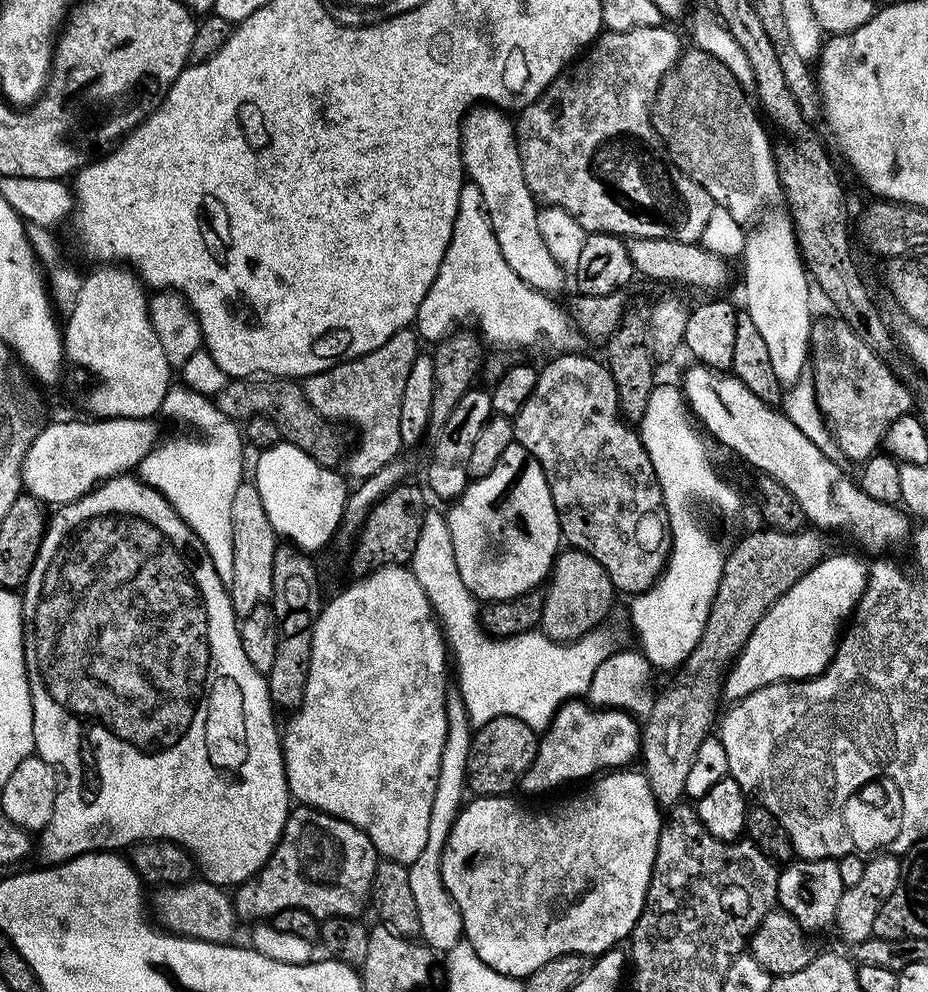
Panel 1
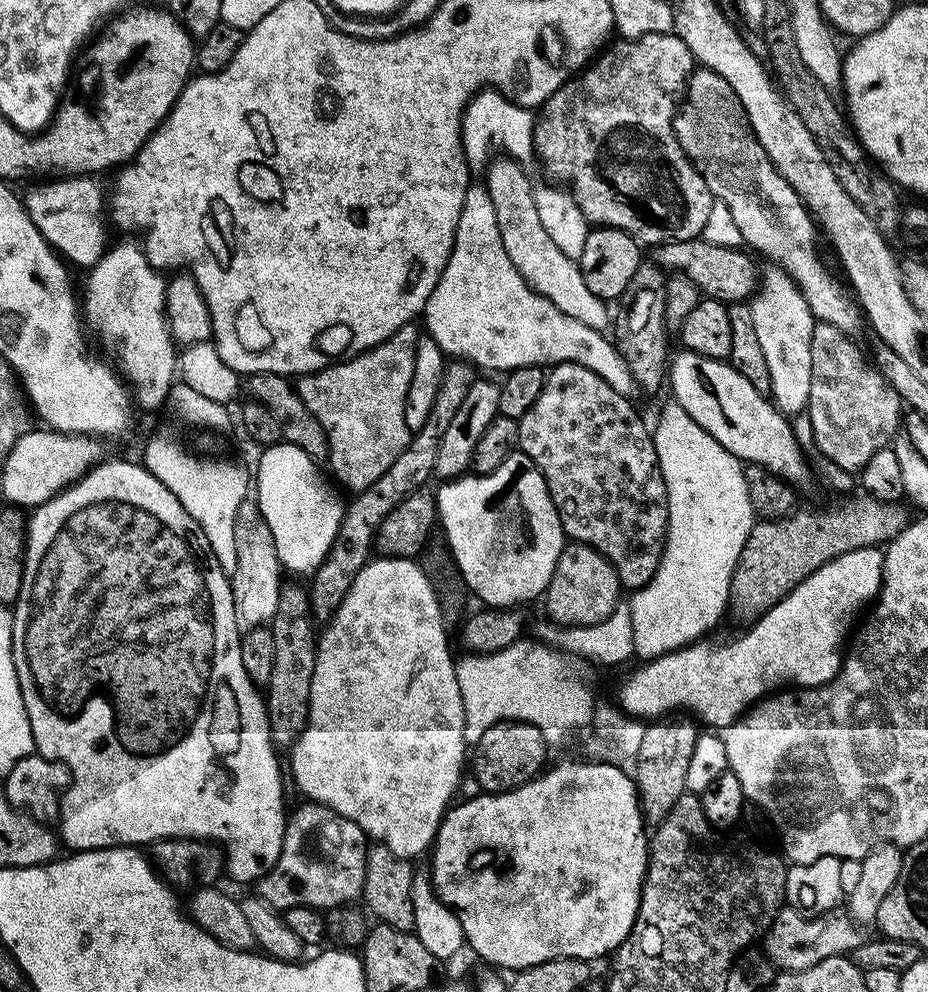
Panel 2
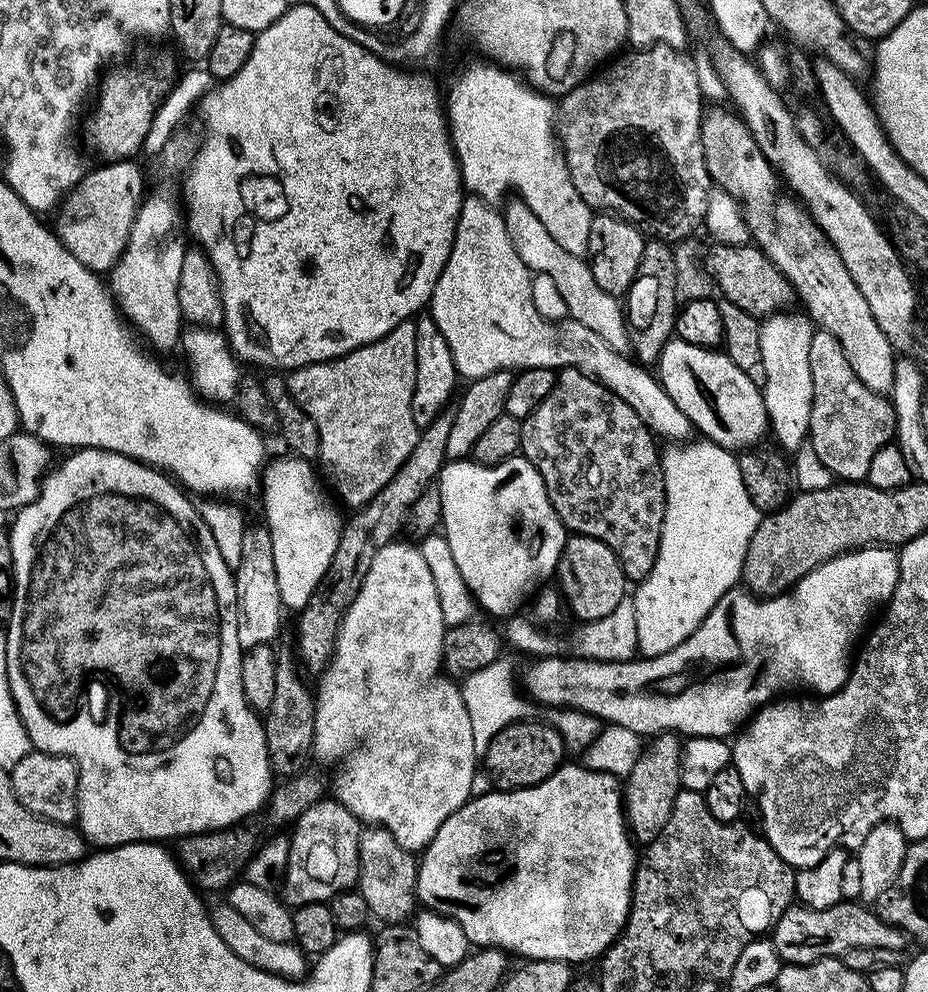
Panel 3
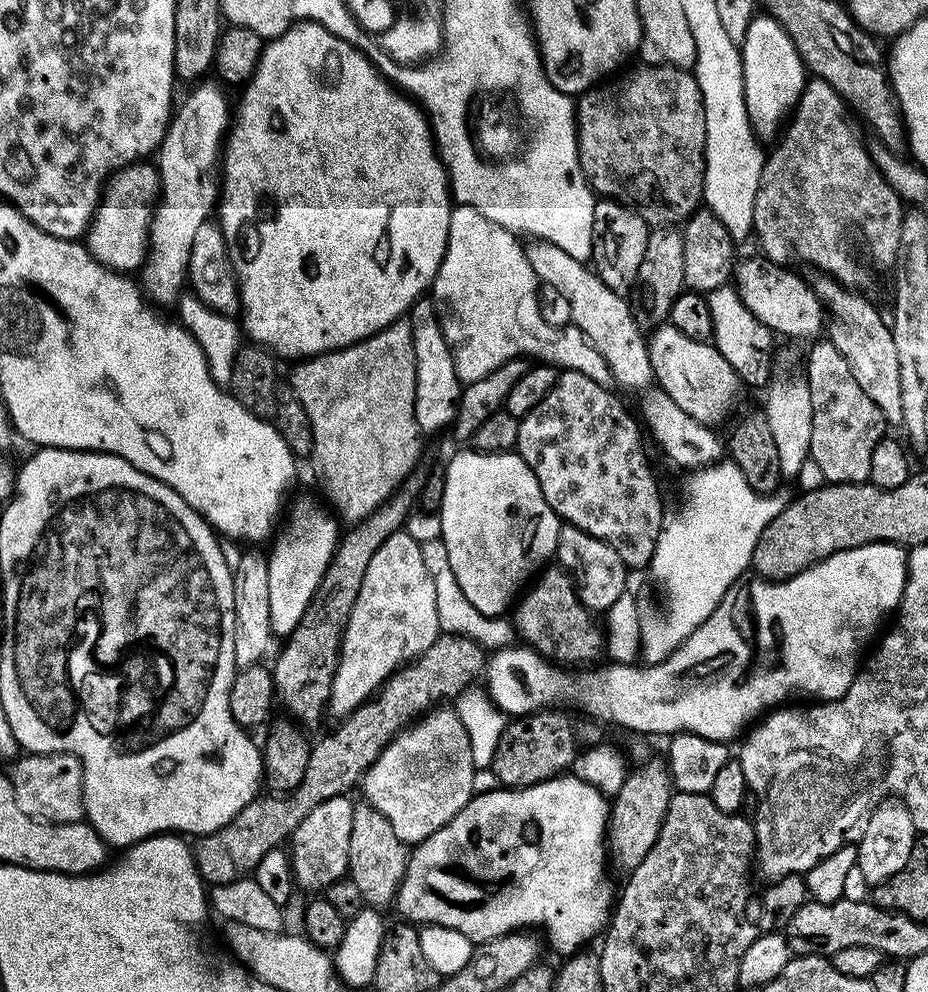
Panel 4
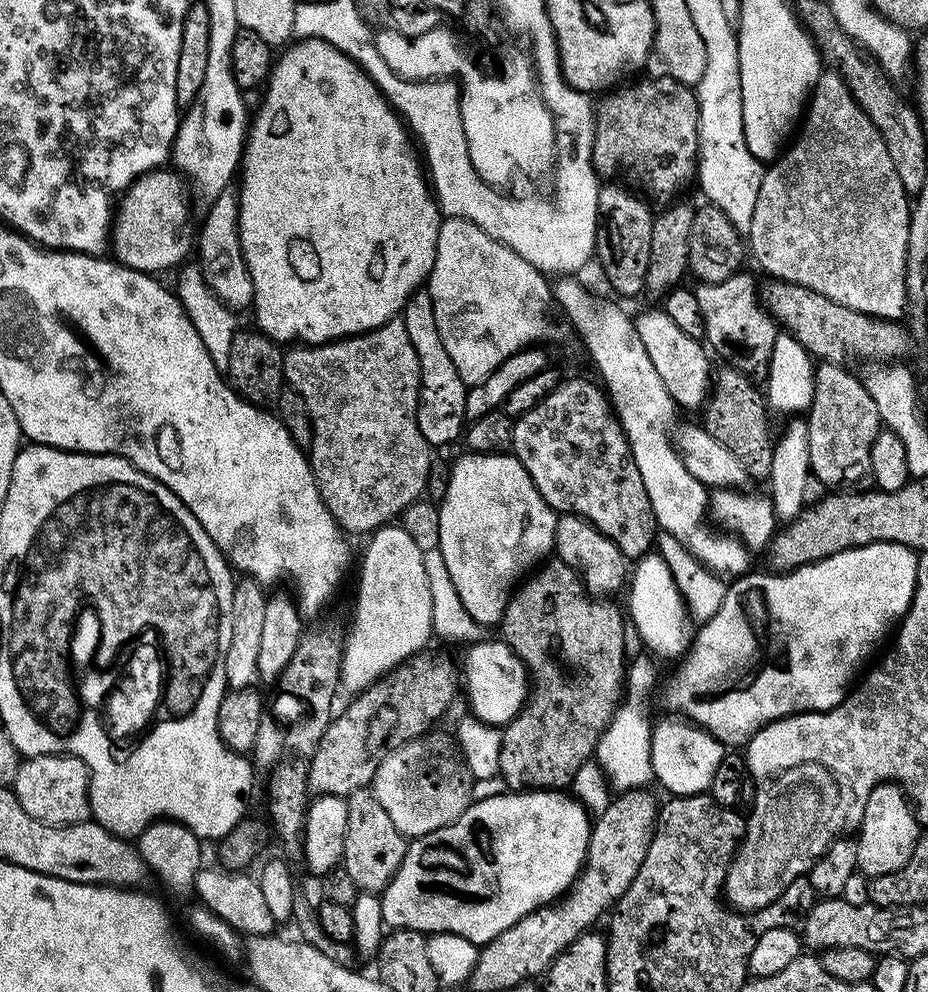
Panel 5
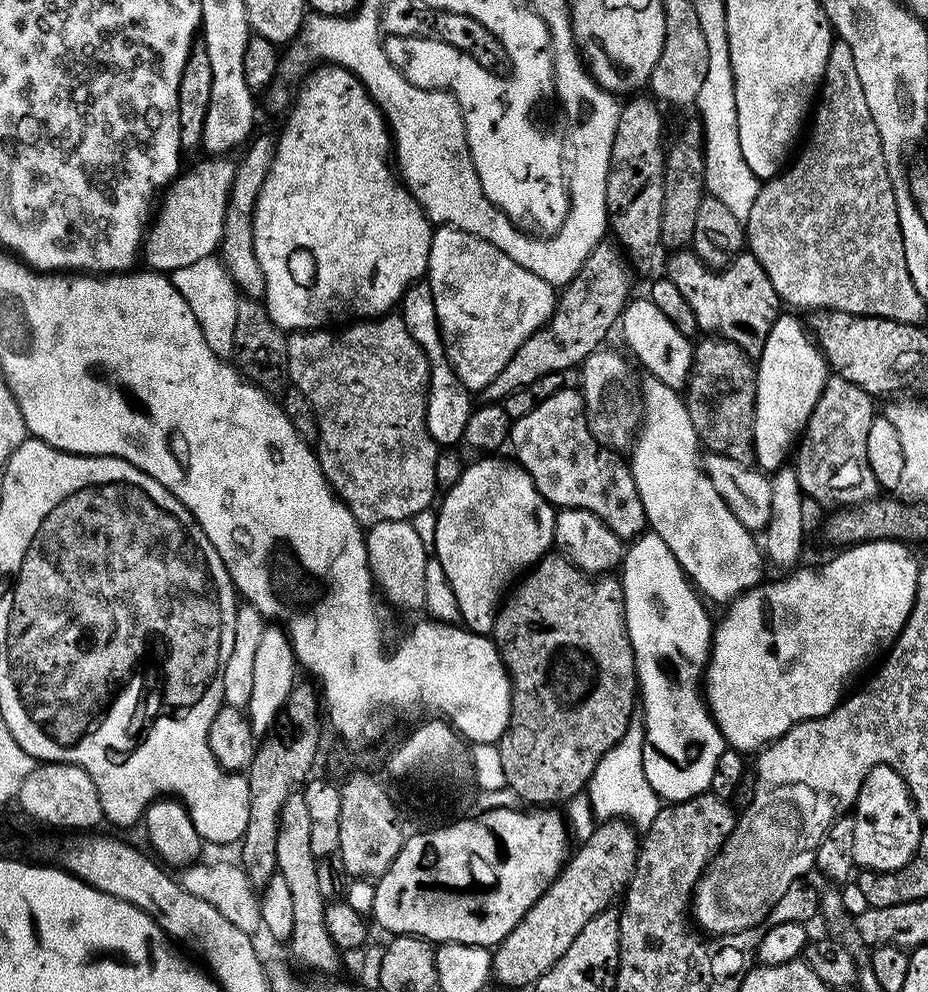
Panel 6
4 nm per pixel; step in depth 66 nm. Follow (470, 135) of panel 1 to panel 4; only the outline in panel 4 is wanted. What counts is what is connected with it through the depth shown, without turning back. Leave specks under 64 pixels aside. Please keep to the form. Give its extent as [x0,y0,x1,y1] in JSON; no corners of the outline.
[528,240,653,390]

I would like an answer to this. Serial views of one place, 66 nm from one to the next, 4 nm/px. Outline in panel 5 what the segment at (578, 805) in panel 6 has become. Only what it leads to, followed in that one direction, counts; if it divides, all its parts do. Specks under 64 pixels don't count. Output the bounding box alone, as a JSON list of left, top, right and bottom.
[570,654,658,816]

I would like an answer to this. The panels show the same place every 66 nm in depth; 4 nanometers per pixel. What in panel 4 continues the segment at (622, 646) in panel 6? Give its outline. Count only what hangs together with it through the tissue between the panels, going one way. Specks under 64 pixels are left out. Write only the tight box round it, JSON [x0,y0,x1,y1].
[491,566,606,788]

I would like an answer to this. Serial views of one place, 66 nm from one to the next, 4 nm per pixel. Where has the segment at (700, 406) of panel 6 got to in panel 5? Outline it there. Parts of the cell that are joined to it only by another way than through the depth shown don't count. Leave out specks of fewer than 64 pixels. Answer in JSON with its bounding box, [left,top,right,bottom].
[702,366,773,481]

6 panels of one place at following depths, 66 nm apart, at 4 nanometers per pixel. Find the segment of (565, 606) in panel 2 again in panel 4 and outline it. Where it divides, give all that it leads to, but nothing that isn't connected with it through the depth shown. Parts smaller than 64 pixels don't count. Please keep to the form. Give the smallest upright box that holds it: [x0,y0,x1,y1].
[555,524,630,614]

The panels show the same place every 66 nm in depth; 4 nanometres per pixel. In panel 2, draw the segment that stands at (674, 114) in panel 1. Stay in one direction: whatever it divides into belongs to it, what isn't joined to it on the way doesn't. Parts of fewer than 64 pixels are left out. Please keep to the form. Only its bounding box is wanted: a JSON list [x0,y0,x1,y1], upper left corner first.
[672,67,862,337]

